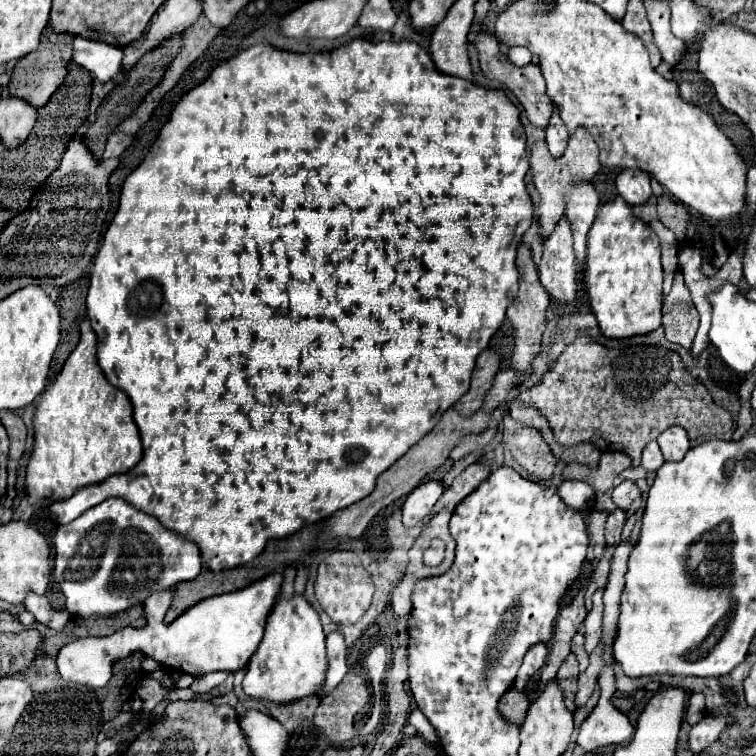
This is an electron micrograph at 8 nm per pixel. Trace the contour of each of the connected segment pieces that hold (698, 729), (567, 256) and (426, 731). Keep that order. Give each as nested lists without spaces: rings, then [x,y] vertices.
[[[704,717],[704,719],[698,721],[696,725],[692,725],[690,735],[688,735],[690,751],[692,751],[694,755],[702,753],[708,745],[712,745],[712,743],[718,739],[720,729],[724,729],[724,721],[716,721],[714,717]]]
[[[562,217],[542,245],[540,281],[552,299],[574,303],[578,295],[578,263],[572,251],[568,219]]]
[[[414,709],[414,711],[410,713],[410,719],[408,719],[408,721],[416,727],[418,735],[424,737],[426,743],[430,743],[430,745],[436,745],[436,743],[438,743],[438,733],[436,733],[436,729],[434,729],[434,727],[430,725],[430,721],[420,713],[420,709]]]

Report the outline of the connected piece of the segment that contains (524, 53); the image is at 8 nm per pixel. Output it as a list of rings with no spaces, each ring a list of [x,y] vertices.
[[[510,47],[508,59],[510,59],[512,63],[516,63],[518,67],[524,67],[524,65],[530,63],[532,53],[528,53],[528,49],[524,49],[524,47]]]

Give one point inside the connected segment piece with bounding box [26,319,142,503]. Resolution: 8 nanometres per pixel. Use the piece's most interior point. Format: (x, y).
(83, 428)

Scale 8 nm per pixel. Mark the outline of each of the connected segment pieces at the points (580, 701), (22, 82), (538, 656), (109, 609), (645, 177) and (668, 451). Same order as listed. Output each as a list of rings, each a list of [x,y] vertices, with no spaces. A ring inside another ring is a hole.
[[[602,645],[596,647],[596,651],[590,655],[590,665],[584,673],[580,673],[578,679],[578,693],[576,693],[576,705],[584,705],[588,701],[588,697],[592,695],[596,681],[598,681],[598,673],[602,667]]]
[[[46,27],[40,37],[40,49],[36,49],[34,53],[28,53],[16,63],[8,85],[8,93],[14,97],[24,97],[34,107],[46,105],[50,95],[60,87],[60,83],[66,77],[66,65],[72,59],[72,41],[74,37],[70,33],[56,33],[52,27]]]
[[[532,645],[528,649],[528,653],[524,655],[524,661],[520,665],[520,671],[516,675],[516,681],[514,681],[514,689],[524,689],[528,679],[534,677],[534,673],[546,663],[546,657],[548,657],[548,647],[546,645]]]
[[[110,497],[86,509],[72,523],[58,527],[54,535],[54,549],[54,579],[66,597],[66,609],[80,617],[112,615],[132,605],[140,605],[150,593],[158,589],[168,589],[180,581],[196,579],[202,569],[200,551],[196,545],[192,545],[192,541],[184,541],[174,533],[168,533],[152,515],[138,511],[120,497]]]
[[[624,169],[616,177],[616,189],[628,205],[644,203],[652,195],[650,175],[640,169]]]
[[[674,425],[668,427],[664,433],[660,433],[658,437],[658,445],[662,449],[662,455],[666,461],[680,461],[684,457],[684,453],[690,449],[690,441],[688,435],[682,427]]]

